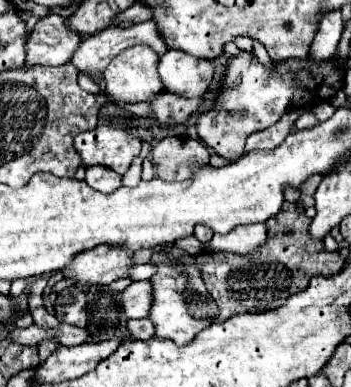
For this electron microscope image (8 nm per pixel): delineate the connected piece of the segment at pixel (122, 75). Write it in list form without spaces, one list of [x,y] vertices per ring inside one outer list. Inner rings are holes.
[[[138,45],[116,55],[104,71],[106,91],[110,99],[124,103],[148,101],[162,91],[158,75],[160,55],[152,47]]]

